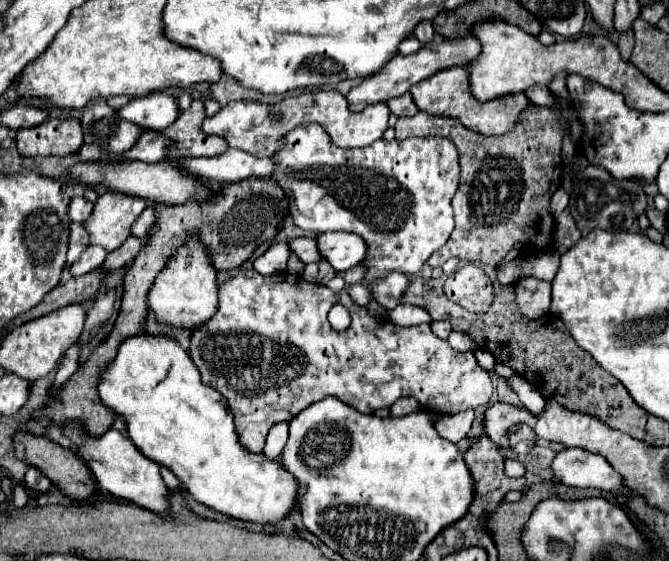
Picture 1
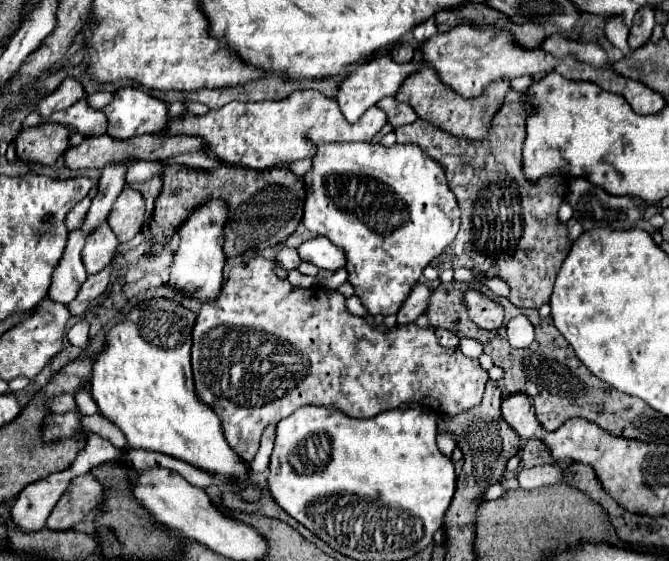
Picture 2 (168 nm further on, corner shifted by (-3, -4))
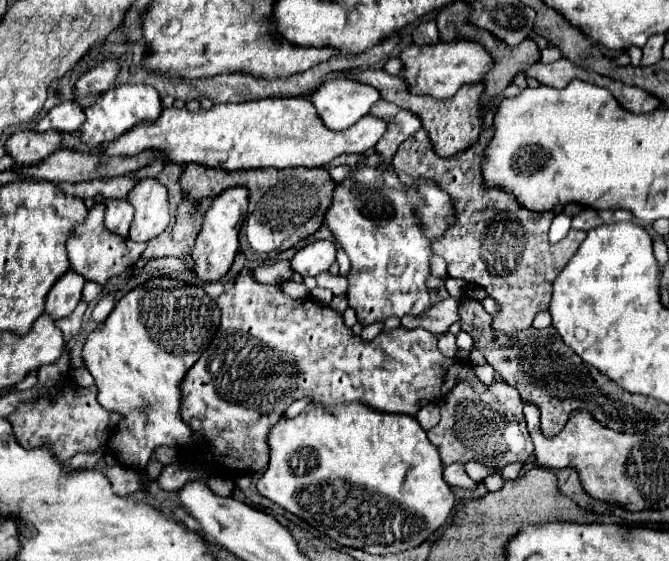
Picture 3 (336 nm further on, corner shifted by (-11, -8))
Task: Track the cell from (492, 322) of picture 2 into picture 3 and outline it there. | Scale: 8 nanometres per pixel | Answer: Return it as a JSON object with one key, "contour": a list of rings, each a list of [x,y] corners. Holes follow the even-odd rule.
{"contour":[[[494,125],[486,127],[470,149],[452,157],[440,157],[432,149],[428,131],[420,129],[398,147],[392,167],[400,173],[400,179],[406,185],[412,185],[416,177],[430,177],[452,197],[458,221],[440,241],[432,245],[432,249],[446,261],[448,277],[464,279],[466,283],[488,289],[488,295],[500,303],[500,313],[493,317],[492,327],[512,335],[528,329],[536,313],[548,309],[552,301],[552,283],[574,257],[586,233],[570,231],[566,239],[552,245],[548,241],[548,227],[556,217],[554,209],[548,213],[524,209],[512,193],[484,185],[480,163],[492,137]]]}

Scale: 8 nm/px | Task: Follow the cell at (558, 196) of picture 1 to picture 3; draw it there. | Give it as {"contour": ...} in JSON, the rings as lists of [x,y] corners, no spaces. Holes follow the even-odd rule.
{"contour":[[[558,213],[556,219],[550,225],[550,241],[558,243],[560,239],[564,239],[568,235],[568,231],[570,231],[570,225],[572,225],[572,215]]]}

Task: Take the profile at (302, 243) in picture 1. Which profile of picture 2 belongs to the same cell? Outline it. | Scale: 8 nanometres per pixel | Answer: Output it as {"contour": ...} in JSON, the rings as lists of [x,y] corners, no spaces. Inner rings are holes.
{"contour":[[[282,247],[278,251],[278,255],[274,257],[274,261],[278,263],[278,267],[282,267],[284,271],[290,271],[290,269],[296,269],[300,265],[300,257],[296,257],[296,249],[292,247]]]}

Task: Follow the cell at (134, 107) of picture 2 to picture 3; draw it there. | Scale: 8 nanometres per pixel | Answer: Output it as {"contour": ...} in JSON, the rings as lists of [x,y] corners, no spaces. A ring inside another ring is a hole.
{"contour":[[[118,85],[98,97],[92,107],[84,109],[86,121],[80,127],[82,141],[88,147],[102,147],[102,143],[112,143],[120,135],[128,133],[134,125],[144,121],[156,121],[162,115],[162,101],[154,87],[150,85]]]}

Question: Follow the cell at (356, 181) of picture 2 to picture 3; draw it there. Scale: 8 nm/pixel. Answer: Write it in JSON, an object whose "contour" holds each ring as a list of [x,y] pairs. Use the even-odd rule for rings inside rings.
{"contour":[[[360,155],[354,171],[350,171],[350,175],[336,185],[324,225],[332,231],[336,245],[350,257],[352,271],[348,275],[346,297],[364,325],[384,321],[388,317],[420,315],[430,307],[426,279],[430,277],[432,243],[440,239],[450,225],[456,225],[456,209],[452,199],[432,179],[418,177],[412,187],[406,187],[400,181],[400,175],[394,173],[394,167],[370,167],[366,165],[366,157]]]}

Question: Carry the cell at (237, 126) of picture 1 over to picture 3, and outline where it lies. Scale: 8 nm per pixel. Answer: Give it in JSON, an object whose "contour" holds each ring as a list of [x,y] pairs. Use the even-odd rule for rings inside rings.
{"contour":[[[268,97],[268,99],[258,99],[258,101],[248,101],[248,103],[226,103],[226,105],[214,105],[210,109],[164,109],[160,119],[154,123],[146,125],[136,125],[136,129],[124,133],[120,141],[112,141],[112,145],[102,147],[106,155],[136,155],[146,149],[156,149],[168,153],[168,161],[172,163],[198,163],[198,165],[208,165],[210,169],[258,169],[258,167],[276,167],[276,169],[286,169],[286,167],[326,167],[334,157],[344,155],[344,153],[364,153],[370,147],[374,147],[380,137],[386,131],[386,123],[374,115],[366,115],[360,119],[356,125],[344,129],[344,131],[332,131],[328,129],[322,121],[320,115],[316,113],[316,107],[312,105],[310,99],[306,97]]]}

